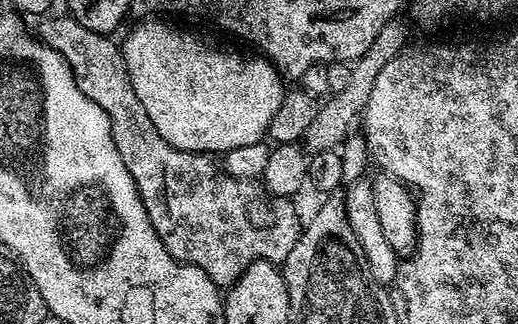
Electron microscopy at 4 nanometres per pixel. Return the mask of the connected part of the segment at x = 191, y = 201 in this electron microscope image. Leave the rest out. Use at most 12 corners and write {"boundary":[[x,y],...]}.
{"boundary":[[71,16],[39,37],[108,113],[156,235],[231,288],[283,264],[292,198],[150,124],[124,52]]}

